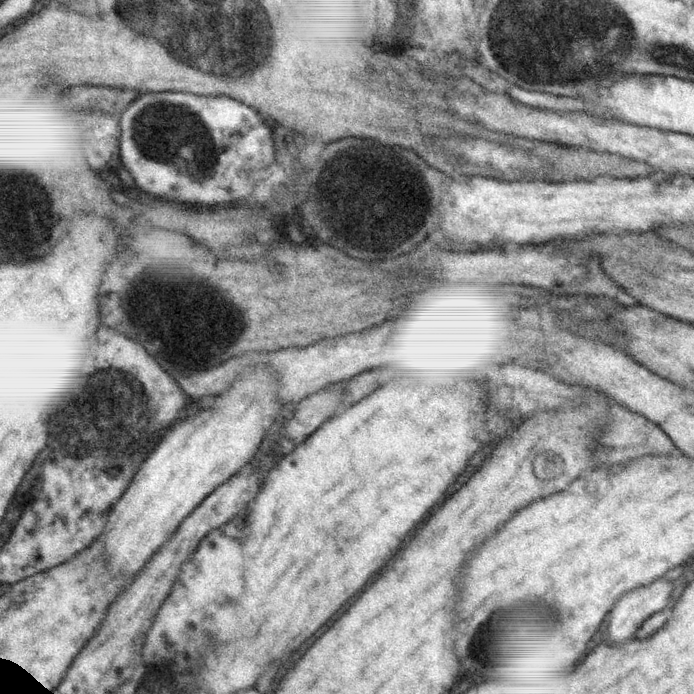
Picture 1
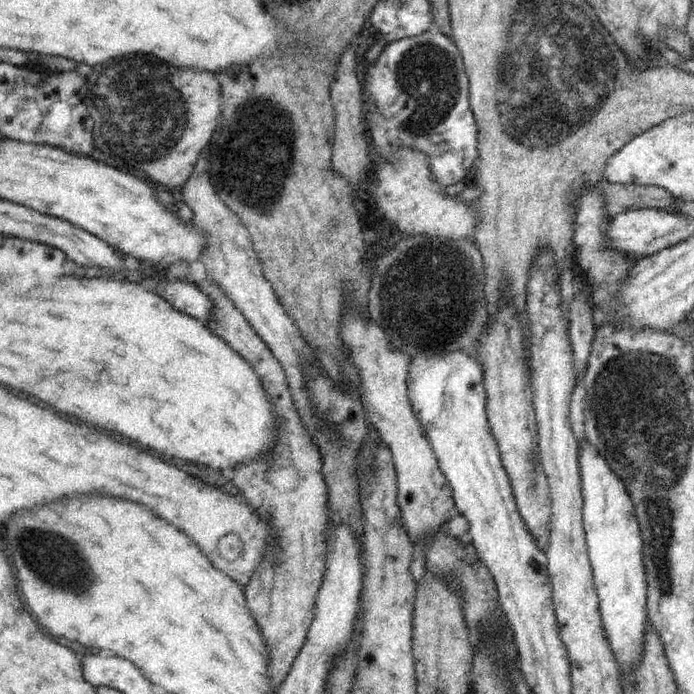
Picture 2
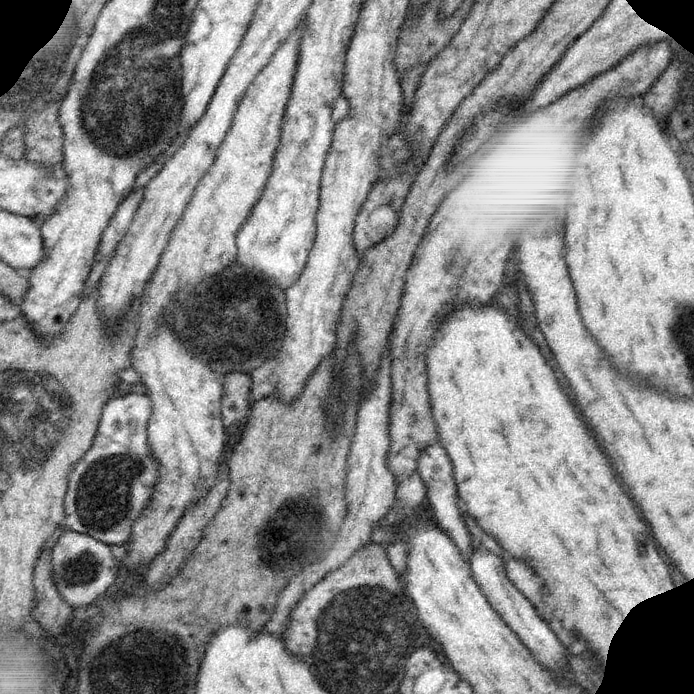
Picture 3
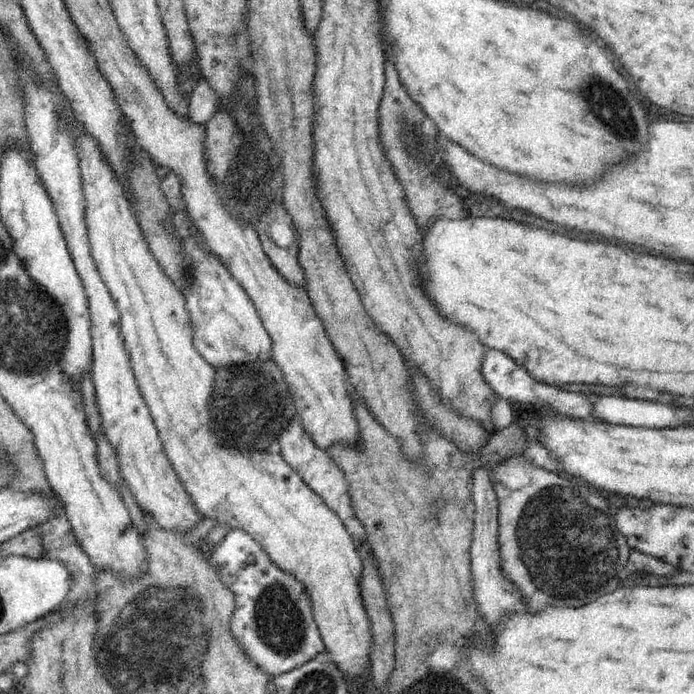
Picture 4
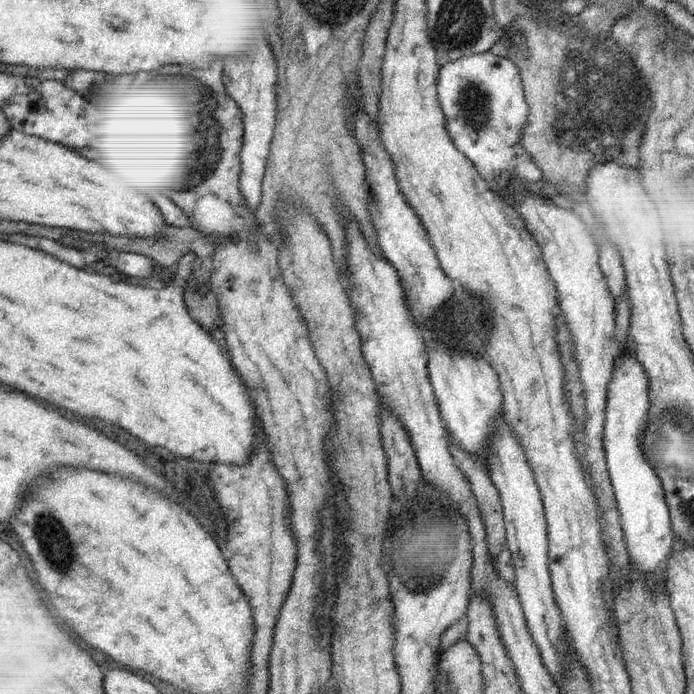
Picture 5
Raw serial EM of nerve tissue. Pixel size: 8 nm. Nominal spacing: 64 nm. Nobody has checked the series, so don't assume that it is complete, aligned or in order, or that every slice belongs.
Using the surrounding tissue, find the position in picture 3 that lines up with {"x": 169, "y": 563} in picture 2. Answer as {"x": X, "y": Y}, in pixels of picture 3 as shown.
{"x": 600, "y": 255}

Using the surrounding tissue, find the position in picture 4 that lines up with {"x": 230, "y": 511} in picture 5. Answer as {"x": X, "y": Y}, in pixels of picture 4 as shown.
{"x": 447, "y": 178}

